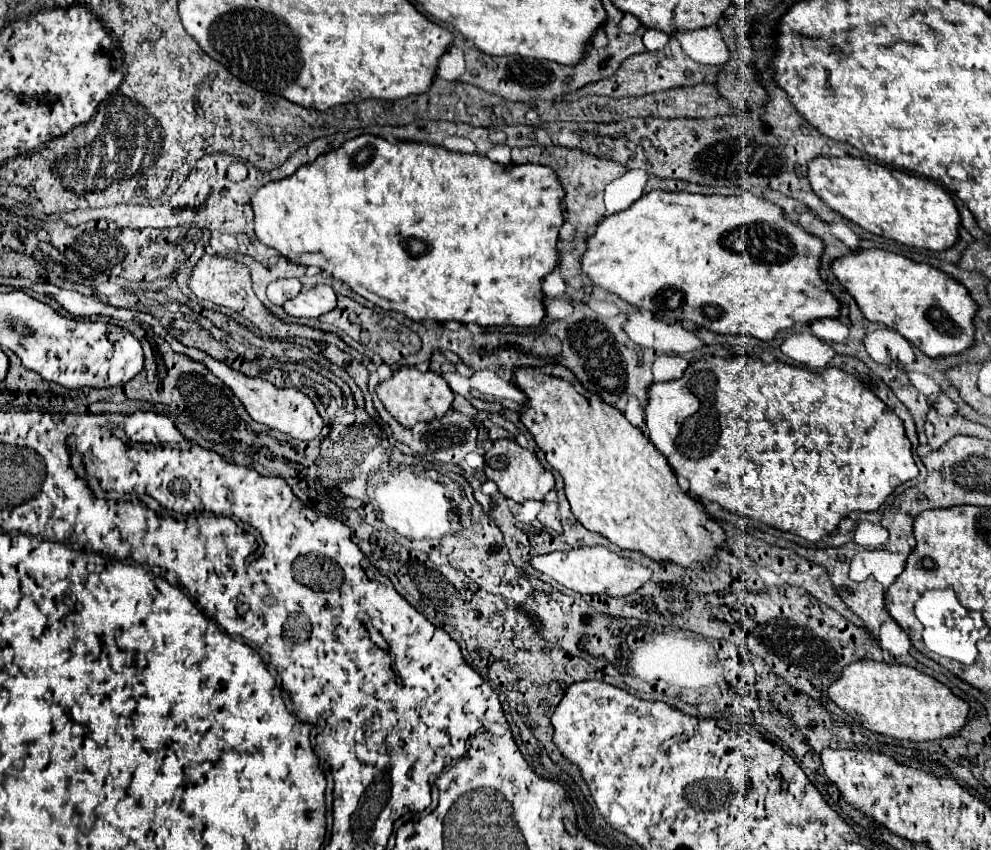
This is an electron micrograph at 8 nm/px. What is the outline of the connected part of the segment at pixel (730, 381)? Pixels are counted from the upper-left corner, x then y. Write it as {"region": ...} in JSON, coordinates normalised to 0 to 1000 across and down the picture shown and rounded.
{"region":[[[745,419],[745,421],[710,421],[704,426],[698,426],[690,442],[684,447],[676,449],[660,449],[654,456],[654,478],[652,478],[652,508],[656,508],[658,522],[674,539],[678,546],[680,555],[684,560],[690,560],[696,567],[696,581],[702,586],[712,586],[716,591],[727,593],[729,598],[771,614],[775,619],[781,619],[791,626],[799,626],[815,638],[825,638],[827,633],[840,628],[840,624],[846,621],[846,614],[856,607],[858,602],[882,602],[900,579],[906,569],[920,565],[926,560],[924,544],[918,532],[918,518],[912,511],[910,494],[902,489],[902,485],[888,471],[884,468],[866,445],[860,440],[846,435],[846,433],[834,433],[827,438],[819,438],[813,433],[803,433],[795,431],[791,426],[779,426],[771,428],[769,424],[761,424],[757,419]]]}

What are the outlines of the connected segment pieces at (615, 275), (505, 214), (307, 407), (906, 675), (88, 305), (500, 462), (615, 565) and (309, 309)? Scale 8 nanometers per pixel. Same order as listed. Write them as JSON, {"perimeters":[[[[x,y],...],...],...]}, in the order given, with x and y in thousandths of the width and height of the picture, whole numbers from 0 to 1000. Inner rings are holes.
{"perimeters":[[[[660,224],[650,228],[648,233],[644,233],[636,245],[632,245],[630,249],[618,252],[618,254],[609,254],[603,266],[601,273],[591,282],[591,296],[587,301],[587,320],[607,341],[622,346],[624,351],[628,351],[630,355],[642,360],[642,362],[650,362],[656,365],[658,369],[662,369],[668,376],[680,374],[680,376],[698,376],[700,381],[720,388],[725,393],[755,393],[767,400],[779,400],[783,395],[783,391],[799,384],[801,379],[809,379],[809,381],[817,381],[819,376],[825,374],[844,374],[846,372],[846,353],[838,346],[836,336],[827,329],[827,301],[829,301],[831,287],[821,280],[819,275],[811,273],[807,266],[795,261],[789,252],[789,245],[759,231],[757,226],[751,228],[751,233],[745,231],[708,231],[708,228],[682,228],[682,226],[670,226],[670,224]]],[[[365,158],[355,165],[349,165],[343,174],[323,181],[317,191],[303,195],[295,207],[270,214],[254,231],[254,247],[256,247],[256,273],[258,280],[281,294],[287,304],[297,311],[305,313],[319,313],[327,320],[333,320],[339,329],[351,334],[359,346],[367,348],[369,353],[377,355],[387,365],[398,365],[410,369],[414,376],[438,376],[450,379],[460,376],[466,381],[482,381],[482,384],[543,384],[549,374],[549,348],[547,348],[547,327],[557,320],[561,313],[561,285],[563,271],[569,264],[565,235],[569,224],[565,221],[561,205],[557,198],[541,195],[541,193],[527,193],[527,195],[507,195],[496,191],[490,184],[482,181],[464,181],[454,179],[448,172],[436,172],[426,167],[392,167],[387,162]]],[[[170,393],[170,405],[178,414],[182,414],[182,416],[192,419],[194,424],[202,424],[204,428],[208,428],[212,433],[214,440],[218,440],[224,449],[228,449],[228,454],[246,473],[246,478],[248,478],[248,482],[250,482],[250,487],[252,487],[254,494],[258,494],[258,496],[262,496],[262,499],[266,499],[266,501],[270,501],[274,506],[293,511],[295,515],[307,518],[307,520],[313,520],[313,518],[317,518],[323,511],[323,506],[325,506],[327,499],[325,499],[325,492],[323,492],[317,473],[309,464],[301,461],[299,456],[279,456],[279,454],[274,454],[272,449],[268,449],[264,445],[250,445],[250,442],[242,440],[240,435],[234,435],[230,428],[226,428],[222,424],[216,424],[208,414],[204,414],[200,409],[186,407],[178,398],[174,398],[172,393]]],[[[868,776],[852,786],[850,795],[836,809],[838,824],[844,826],[874,859],[898,866],[902,871],[951,871],[967,864],[975,847],[979,831],[963,819],[953,805],[936,793],[908,781],[892,781]]],[[[46,334],[36,341],[42,341],[44,346],[52,348],[61,360],[65,360],[73,372],[81,372],[81,374],[87,374],[87,372],[113,372],[113,360],[109,358],[103,358],[99,355],[97,351],[89,351],[89,348],[83,348],[75,341],[63,341],[59,336],[52,336],[52,334]]],[[[501,518],[496,527],[490,532],[490,548],[488,548],[490,562],[501,567],[503,576],[517,586],[523,593],[529,593],[531,588],[549,588],[549,584],[559,574],[559,560],[553,555],[539,532],[523,525],[519,518]]],[[[593,642],[593,645],[577,645],[573,649],[555,649],[549,654],[541,654],[535,659],[535,666],[555,680],[559,680],[563,687],[585,696],[585,699],[612,699],[612,701],[634,701],[642,696],[646,689],[650,689],[658,673],[656,668],[648,666],[646,661],[638,661],[634,656],[628,656],[614,645],[607,642]]],[[[317,336],[287,355],[287,365],[299,374],[321,374],[339,362],[339,344],[333,336]]]]}

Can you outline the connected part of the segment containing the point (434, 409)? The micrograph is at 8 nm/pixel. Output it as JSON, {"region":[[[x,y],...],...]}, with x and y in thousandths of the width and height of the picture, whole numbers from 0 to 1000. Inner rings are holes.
{"region":[[[404,433],[398,442],[379,454],[379,464],[390,478],[390,482],[410,504],[416,504],[420,496],[436,496],[444,494],[456,478],[458,464],[448,449],[444,440],[438,438],[424,438],[422,433]]]}

